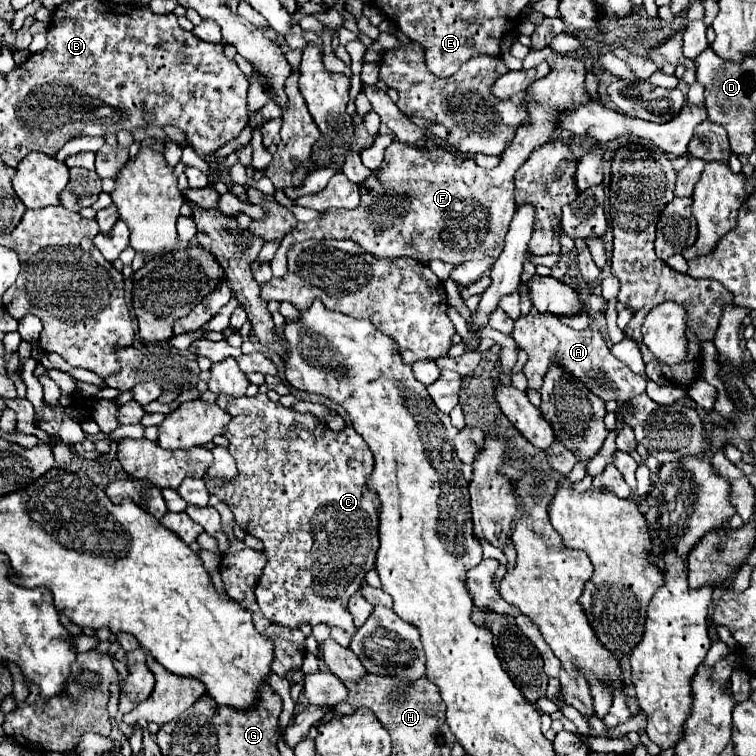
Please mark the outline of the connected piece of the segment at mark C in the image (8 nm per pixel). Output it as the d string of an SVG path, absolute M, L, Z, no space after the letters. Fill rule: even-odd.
M219 395L217 397L217 405L221 409L225 409L229 415L231 415L231 421L225 425L225 431L223 431L223 437L227 437L229 441L229 453L233 455L235 463L237 463L237 477L231 479L231 481L217 481L217 479L207 479L205 485L207 485L207 491L211 495L215 495L219 501L227 503L229 509L233 511L235 515L235 521L237 525L263 541L265 549L263 553L267 555L267 565L263 569L263 577L259 579L259 585L257 585L257 605L261 609L261 613L271 621L271 623L277 623L277 625L285 625L285 627L291 627L291 629L297 629L299 625L303 623L309 623L309 625L319 625L319 623L325 623L329 627L341 627L345 629L349 635L353 635L355 625L353 625L353 619L347 611L347 601L349 597L361 587L363 579L365 579L365 573L371 571L375 567L375 553L377 553L377 547L379 547L379 507L377 507L377 495L367 491L367 477L371 475L373 471L373 455L367 447L367 443L361 439L361 435L349 425L345 423L345 429L343 431L331 431L329 427L325 427L323 423L319 423L313 415L309 413L297 413L289 407L283 407L281 403L273 403L269 401L267 395L255 395L255 397L239 397L239 399L233 399L229 395Z

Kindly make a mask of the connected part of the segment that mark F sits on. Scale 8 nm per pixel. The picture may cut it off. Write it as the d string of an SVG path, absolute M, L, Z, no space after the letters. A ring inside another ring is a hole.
M559 57L555 61L553 71L535 81L529 87L529 97L525 97L529 117L517 129L517 135L509 143L509 147L501 153L501 161L495 169L481 169L469 157L455 157L447 147L427 139L423 147L409 143L391 143L385 151L387 167L371 171L371 175L361 183L361 203L355 209L327 209L319 219L309 223L299 223L293 229L295 241L305 239L351 239L359 243L365 251L373 253L377 259L395 259L395 257L413 257L419 263L429 263L429 259L439 257L445 263L461 263L477 257L499 257L503 251L503 241L513 219L515 207L515 185L513 175L529 159L531 151L539 145L547 143L555 131L561 115L569 109L585 105L591 95L585 91L585 65L577 57Z

